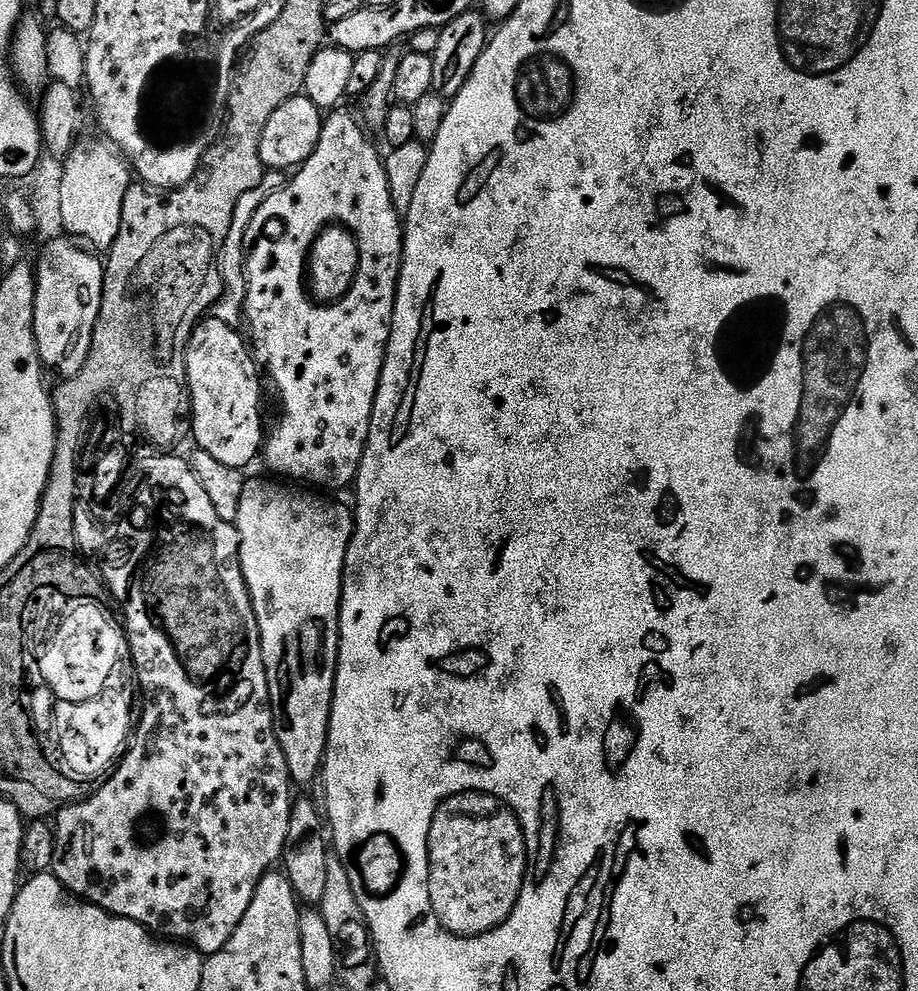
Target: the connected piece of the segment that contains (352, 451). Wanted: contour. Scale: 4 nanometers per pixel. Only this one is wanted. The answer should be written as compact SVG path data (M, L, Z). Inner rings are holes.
M332 110L323 117L320 126L318 146L310 154L310 158L299 168L291 173L290 179L283 188L270 194L258 210L254 210L254 218L250 218L250 226L244 235L244 277L246 278L246 302L244 303L244 324L250 337L250 348L255 359L262 365L263 371L268 371L276 392L280 395L280 421L269 427L266 439L263 442L262 462L272 472L280 476L289 476L292 480L305 480L308 484L317 484L320 488L344 488L355 481L360 463L366 450L366 442L370 434L370 422L374 402L380 385L382 366L386 358L386 350L392 333L392 319L396 305L396 291L400 281L400 267L404 261L404 226L401 213L397 212L394 202L390 198L390 182L386 178L384 169L384 156L376 149L374 141L368 137L369 129L362 123L361 117L352 112ZM329 226L347 228L356 237L356 245L360 251L360 265L352 283L352 289L345 296L335 302L317 302L310 298L309 289L306 287L306 265L310 255L310 246L320 235L321 231Z

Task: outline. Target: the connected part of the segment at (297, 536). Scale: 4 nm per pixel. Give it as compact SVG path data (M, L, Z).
M245 479L242 490L242 502L238 502L238 518L235 522L240 535L240 565L248 593L254 606L254 614L258 618L258 630L262 642L262 658L266 666L268 679L268 699L272 702L272 721L278 738L278 746L282 746L282 754L286 758L288 779L293 785L308 784L321 775L324 767L324 755L328 749L328 731L332 717L332 699L336 689L336 667L340 657L340 595L344 585L344 563L346 550L350 546L354 527L354 512L344 504L335 504L332 500L323 500L320 496L311 496L308 492L291 492L280 484L271 484L268 480Z

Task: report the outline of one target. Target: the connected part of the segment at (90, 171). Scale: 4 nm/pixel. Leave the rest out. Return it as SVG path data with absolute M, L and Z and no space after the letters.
M81 139L63 161L62 222L67 235L93 249L107 250L114 238L118 238L122 202L126 202L126 194L132 189L134 169L128 157L111 140L99 139Z

